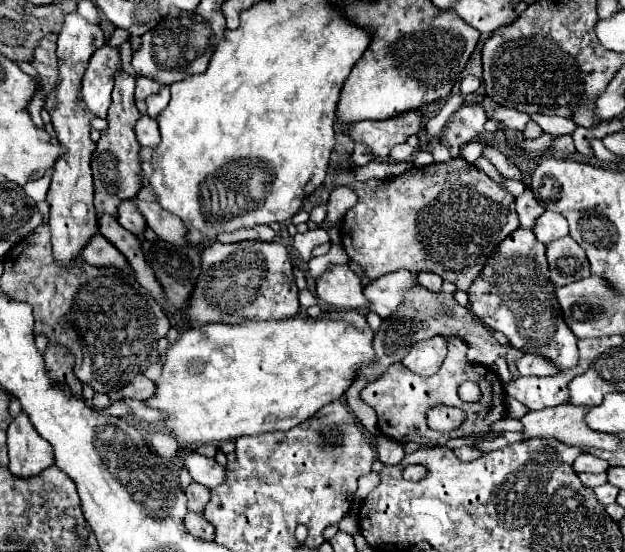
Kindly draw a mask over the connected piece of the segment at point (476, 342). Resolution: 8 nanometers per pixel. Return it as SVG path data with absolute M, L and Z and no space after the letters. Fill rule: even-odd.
M417 284L417 288L413 288L413 292L409 292L409 296L405 296L405 304L401 304L401 312L397 312L397 316L389 316L389 320L383 320L379 332L375 334L375 340L373 340L373 348L375 348L375 354L377 354L377 362L369 368L361 368L359 372L359 378L351 384L351 388L345 392L345 400L347 400L347 406L351 408L351 412L355 414L355 418L359 420L359 424L365 426L365 430L373 436L379 434L377 430L377 414L371 406L367 406L359 392L361 388L375 380L377 376L381 376L385 372L385 368L389 368L393 362L399 362L403 360L407 354L409 354L409 348L415 344L415 342L421 342L421 340L427 340L427 338L433 338L433 336L459 336L467 342L469 346L469 360L475 362L475 364L483 364L483 366L493 366L495 360L499 356L505 356L505 362L507 362L509 370L513 373L512 380L516 380L519 377L518 370L515 362L525 356L523 350L517 350L513 348L511 344L505 344L501 346L493 334L483 326L483 322L479 322L479 318L475 314L471 314L467 308L463 308L461 304L457 304L457 300L453 298L453 294L445 294L445 292L429 292L427 288L421 288Z

